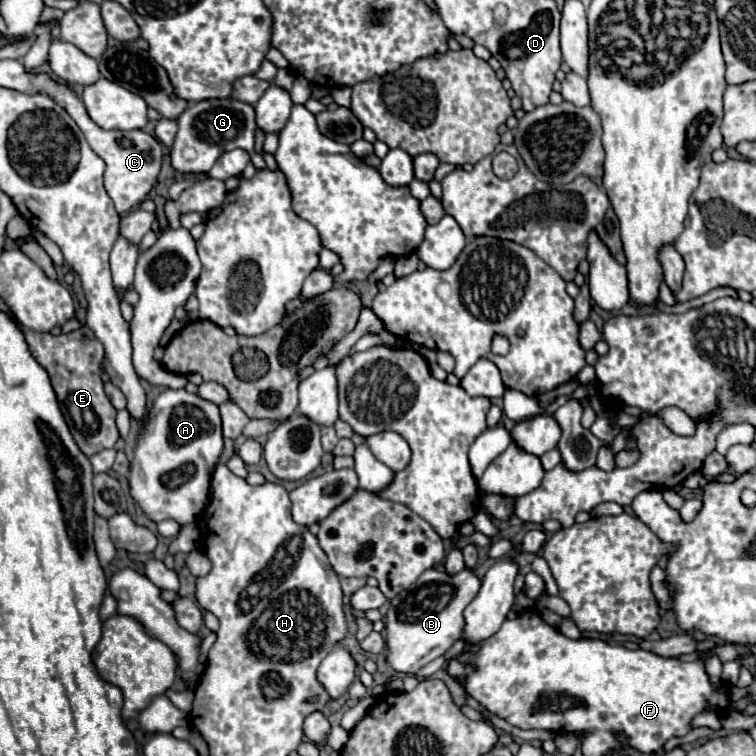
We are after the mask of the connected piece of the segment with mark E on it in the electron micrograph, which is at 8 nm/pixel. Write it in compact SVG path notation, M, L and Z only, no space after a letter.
M19 326L25 336L25 342L33 354L33 358L47 370L51 378L51 386L57 394L63 418L85 456L93 456L103 448L113 448L119 432L115 428L115 414L117 410L111 406L103 382L101 382L101 366L105 358L103 344L97 340L89 326L81 326L69 334L43 334L35 332L27 326Z

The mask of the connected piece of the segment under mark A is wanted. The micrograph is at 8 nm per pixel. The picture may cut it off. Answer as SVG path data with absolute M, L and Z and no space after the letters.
M187 390L161 392L147 414L143 432L139 434L139 440L135 446L133 470L129 476L131 496L135 498L135 502L139 502L139 506L145 510L145 514L153 522L161 522L169 518L181 526L199 522L199 518L205 514L211 502L211 486L209 486L211 470L215 470L221 450L223 450L221 418L219 418L219 408L213 402L207 402L199 398L197 394L189 394Z

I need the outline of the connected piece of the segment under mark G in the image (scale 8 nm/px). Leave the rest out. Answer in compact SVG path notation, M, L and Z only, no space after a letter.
M203 100L193 102L177 118L179 132L171 146L171 166L183 174L207 174L215 160L229 150L243 148L253 152L255 144L255 110L239 100Z

